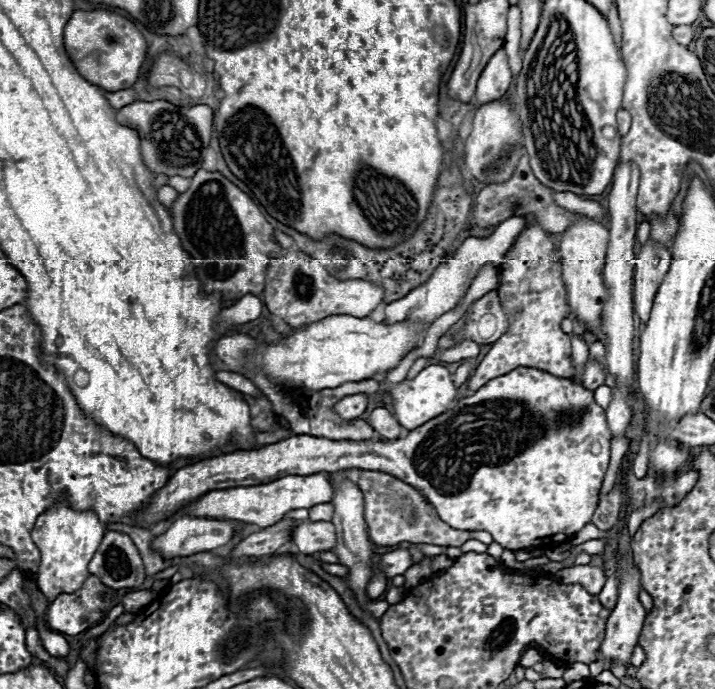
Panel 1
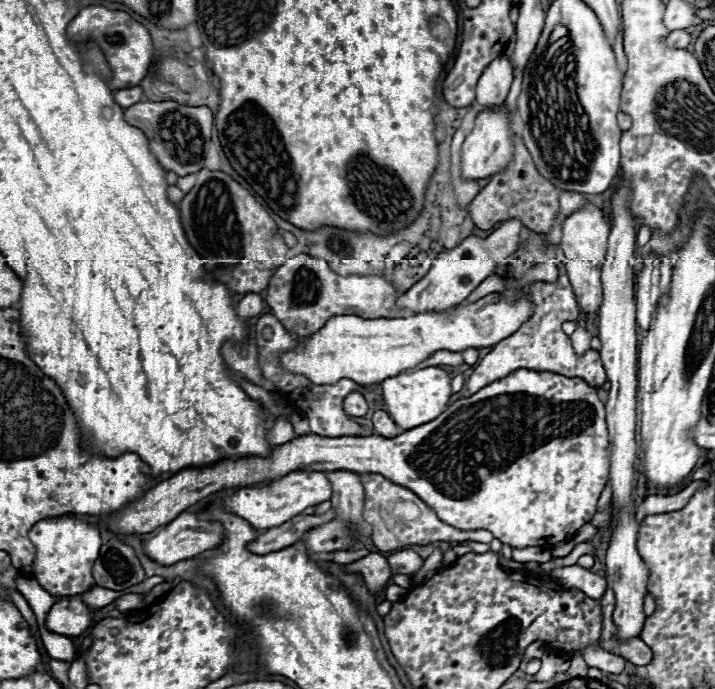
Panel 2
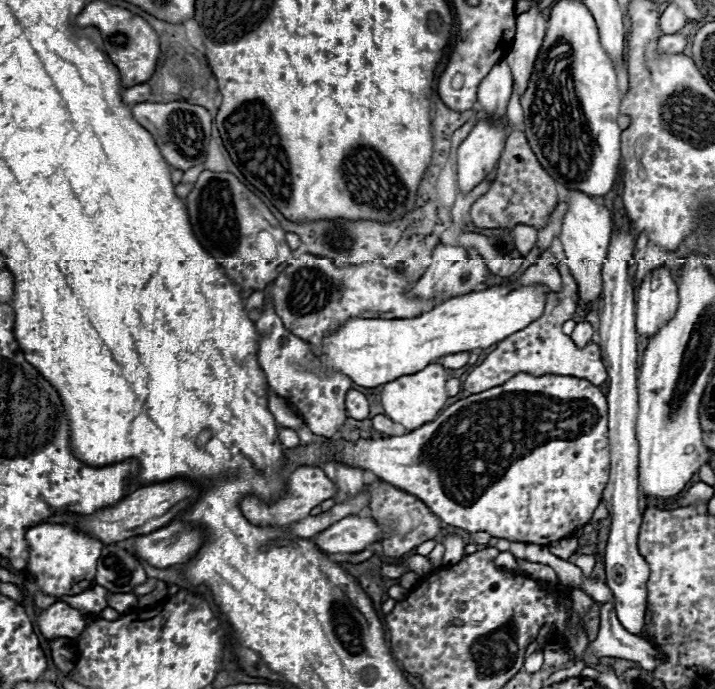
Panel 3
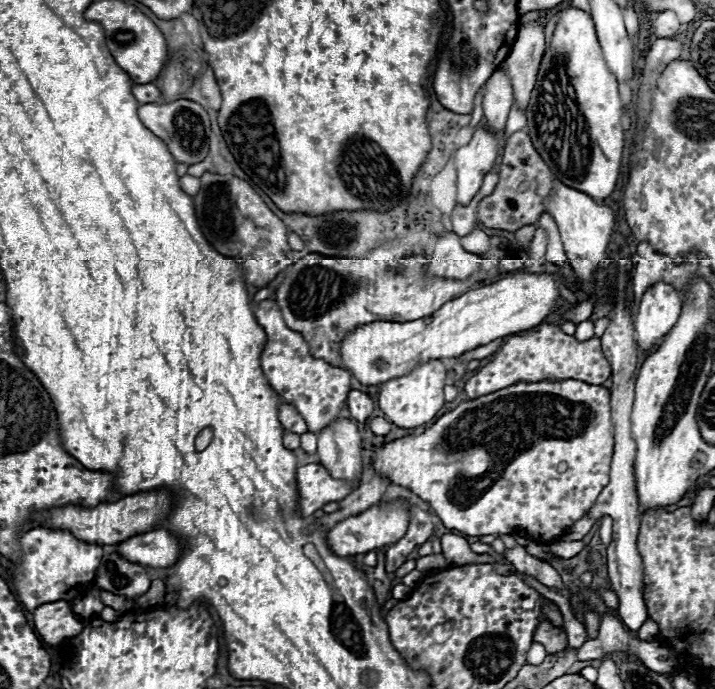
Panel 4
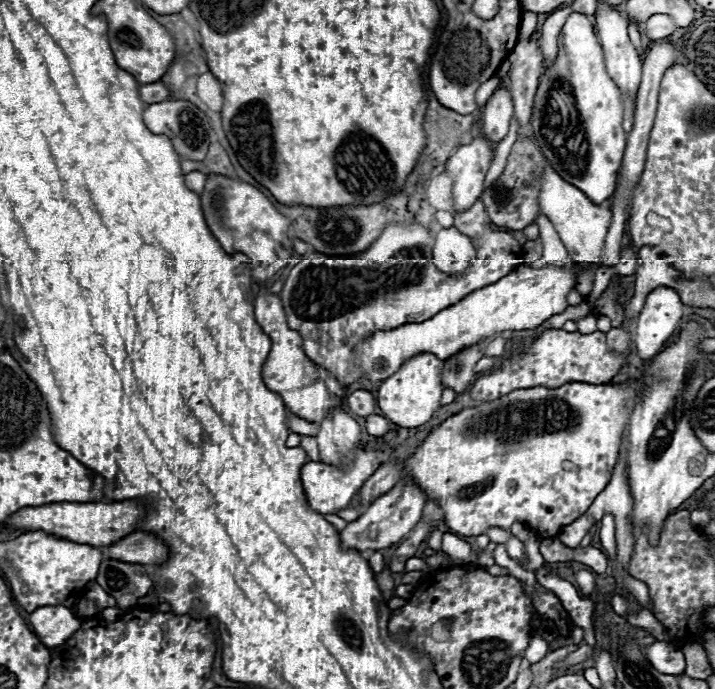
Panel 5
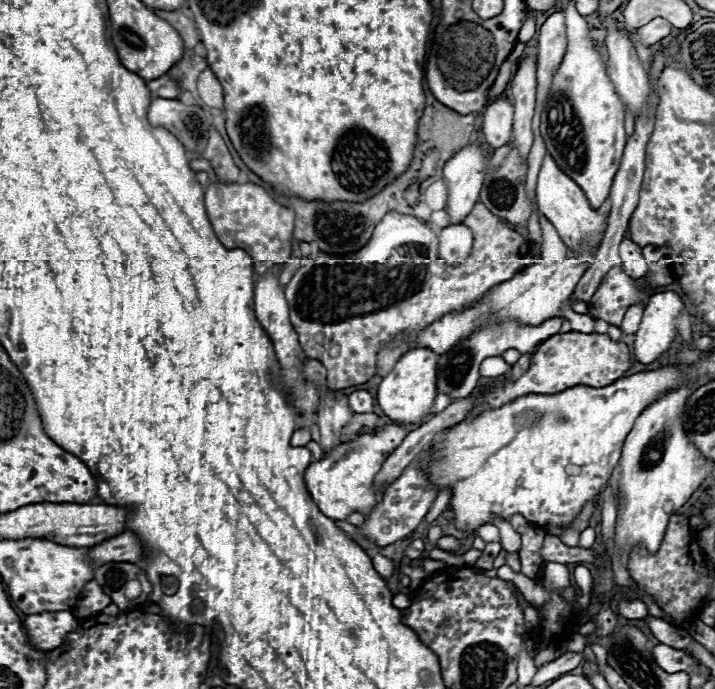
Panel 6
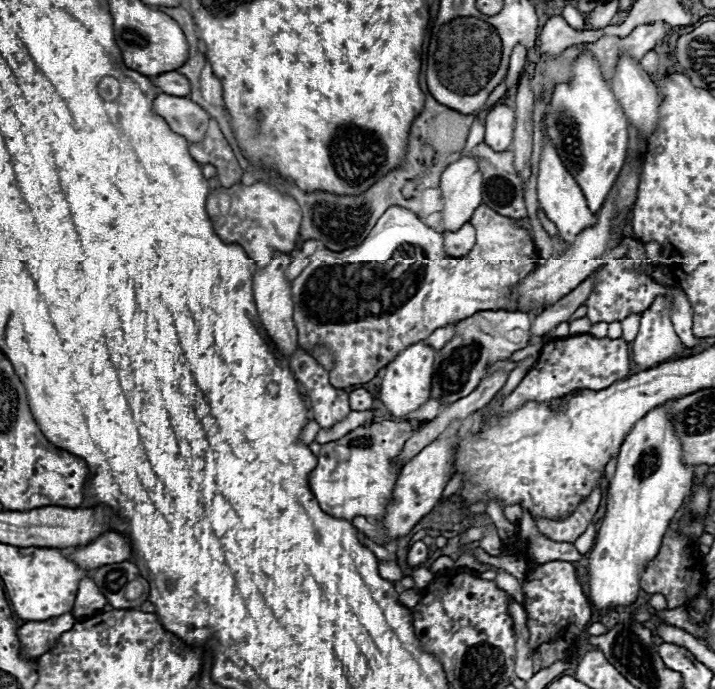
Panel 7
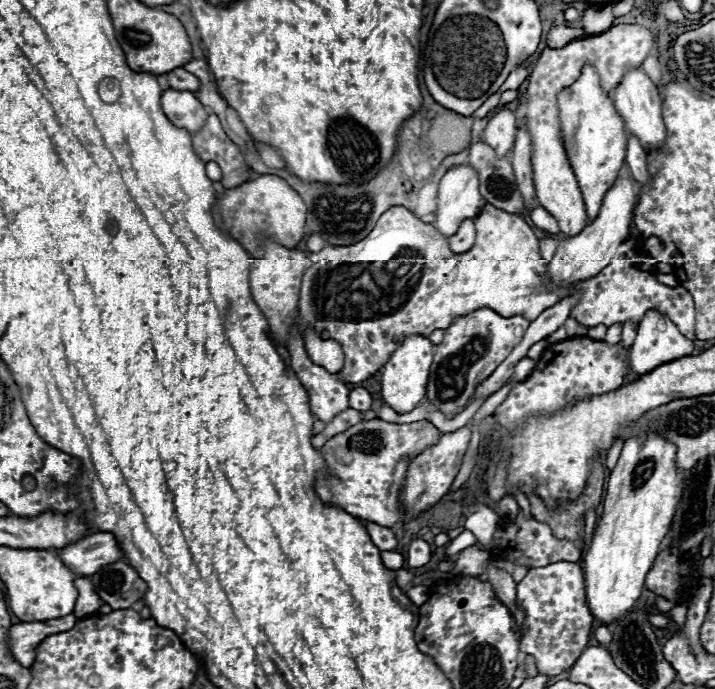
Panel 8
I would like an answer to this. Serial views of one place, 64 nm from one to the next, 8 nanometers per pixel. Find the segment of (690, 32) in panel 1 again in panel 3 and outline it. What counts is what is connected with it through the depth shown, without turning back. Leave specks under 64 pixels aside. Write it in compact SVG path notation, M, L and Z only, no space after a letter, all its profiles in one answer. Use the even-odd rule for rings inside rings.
M676 32L676 34L664 34L660 38L660 50L664 52L672 52L672 54L678 54L686 48L686 36Z

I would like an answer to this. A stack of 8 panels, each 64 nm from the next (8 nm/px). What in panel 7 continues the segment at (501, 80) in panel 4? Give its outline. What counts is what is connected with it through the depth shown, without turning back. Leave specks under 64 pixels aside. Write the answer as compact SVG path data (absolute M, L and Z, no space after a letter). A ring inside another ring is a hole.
M500 102L492 106L486 114L486 138L484 144L488 144L496 152L508 150L512 144L512 132L514 132L514 108Z

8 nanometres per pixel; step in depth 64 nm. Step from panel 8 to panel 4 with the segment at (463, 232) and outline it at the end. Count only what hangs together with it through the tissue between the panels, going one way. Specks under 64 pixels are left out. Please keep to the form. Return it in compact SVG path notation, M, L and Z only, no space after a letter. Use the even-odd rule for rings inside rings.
M450 232L438 238L434 254L426 268L426 276L446 280L466 280L480 270L480 264L482 260L476 254L468 254L460 246L460 236Z

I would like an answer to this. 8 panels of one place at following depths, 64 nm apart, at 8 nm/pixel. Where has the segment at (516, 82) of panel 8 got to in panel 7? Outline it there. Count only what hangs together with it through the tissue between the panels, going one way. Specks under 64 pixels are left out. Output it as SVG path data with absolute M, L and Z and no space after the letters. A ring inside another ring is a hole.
M518 44L512 52L512 58L510 58L510 70L508 70L508 82L518 82L522 70L524 70L524 64L526 64L526 48L522 44Z

